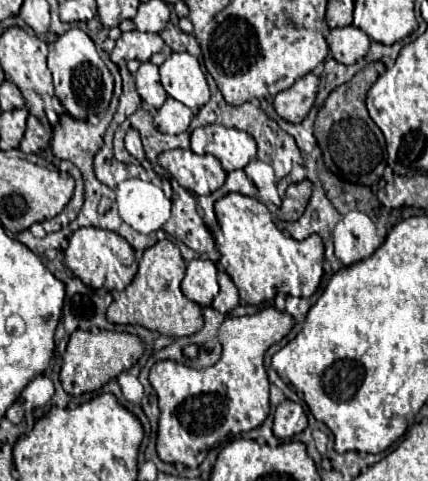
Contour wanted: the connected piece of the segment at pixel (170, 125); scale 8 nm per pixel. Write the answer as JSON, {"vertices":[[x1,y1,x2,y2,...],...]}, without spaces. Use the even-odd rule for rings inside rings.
{"vertices":[[167,98,155,114,155,126,163,134,181,134,189,128,191,118,193,112,187,106,181,106,181,102]]}

